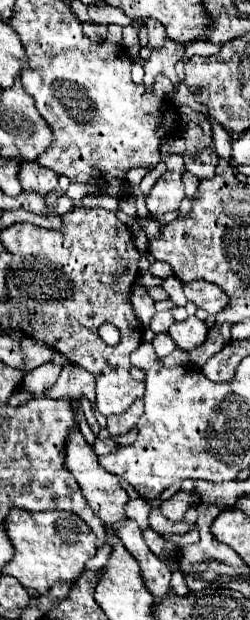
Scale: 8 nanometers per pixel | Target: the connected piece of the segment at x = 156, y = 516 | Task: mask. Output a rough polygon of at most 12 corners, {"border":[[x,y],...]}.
{"border":[[151,508],[149,526],[158,534],[185,534],[197,518],[189,510],[187,522],[165,518],[159,508]]}

